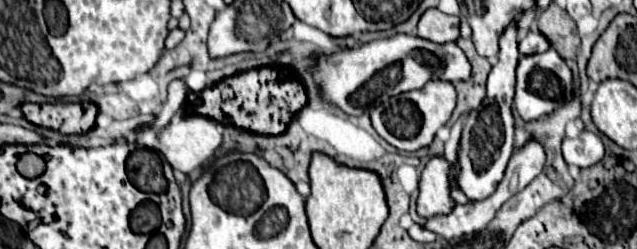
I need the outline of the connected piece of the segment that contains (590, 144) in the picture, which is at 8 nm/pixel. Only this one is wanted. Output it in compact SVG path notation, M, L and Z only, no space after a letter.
M582 131L578 137L562 141L564 161L576 167L590 167L604 157L604 145L592 131Z

